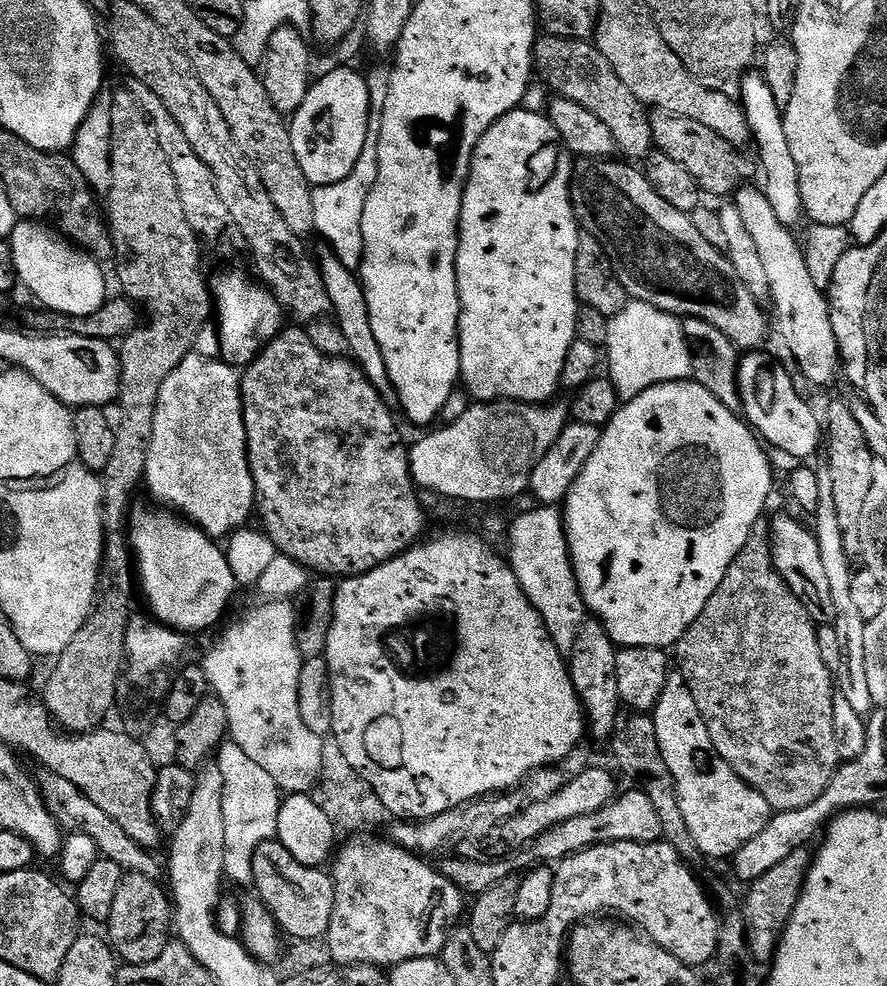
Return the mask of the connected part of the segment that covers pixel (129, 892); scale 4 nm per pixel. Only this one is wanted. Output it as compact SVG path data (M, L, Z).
M137 872L125 875L122 886L118 886L114 910L110 910L106 925L106 936L112 951L125 965L154 962L154 958L158 958L158 954L162 954L162 950L170 942L170 933L174 928L174 905L169 893L165 889L163 892L160 886L157 881Z

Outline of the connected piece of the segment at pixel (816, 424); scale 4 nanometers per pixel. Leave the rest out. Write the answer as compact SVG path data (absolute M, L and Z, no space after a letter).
M752 350L741 355L740 363L736 370L736 387L740 394L742 416L750 425L753 432L765 445L777 448L788 456L793 456L796 462L804 462L807 456L812 456L822 444L822 420L812 413L812 408L796 393L796 384L788 377L788 372L780 364L775 364L764 350Z

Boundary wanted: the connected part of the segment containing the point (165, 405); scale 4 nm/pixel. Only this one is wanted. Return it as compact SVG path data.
M189 354L170 376L162 382L162 388L158 390L158 400L154 410L154 430L150 438L150 446L146 454L146 470L144 471L143 483L148 484L148 492L153 496L157 505L168 510L175 510L185 520L201 528L207 536L213 538L227 538L239 528L245 527L248 520L253 519L256 506L256 491L254 490L254 478L250 474L250 462L248 461L248 443L246 442L246 426L244 425L244 411L242 410L242 398L240 397L241 373L233 368L231 364L225 364L223 359L207 360L195 354Z

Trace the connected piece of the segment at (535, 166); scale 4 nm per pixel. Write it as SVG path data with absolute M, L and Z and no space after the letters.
M521 110L508 112L478 142L472 156L472 169L468 172L468 183L464 186L462 210L460 211L460 241L456 251L456 281L460 299L460 379L468 387L471 399L476 402L489 400L517 400L523 404L547 404L553 399L556 388L561 387L562 362L566 362L566 350L570 350L576 339L576 283L574 282L574 258L578 250L582 231L572 209L570 185L574 175L574 164L569 153L560 142L558 130L548 121L547 115Z

